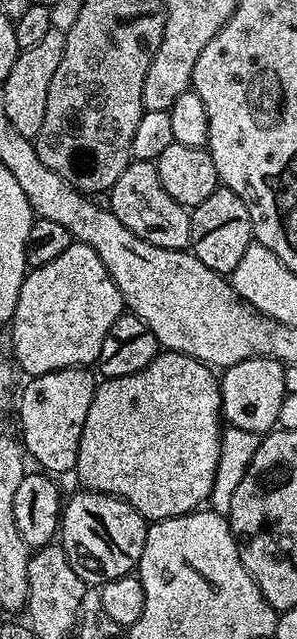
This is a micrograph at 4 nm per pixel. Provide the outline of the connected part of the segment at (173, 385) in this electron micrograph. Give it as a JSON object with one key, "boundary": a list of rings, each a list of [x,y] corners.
{"boundary":[[[157,353],[149,365],[142,371],[134,371],[134,375],[110,377],[101,380],[96,387],[96,394],[90,403],[90,412],[86,414],[86,427],[82,427],[82,439],[78,447],[78,459],[74,477],[81,481],[85,490],[93,493],[109,493],[111,497],[122,499],[144,516],[145,522],[161,521],[167,517],[177,517],[187,513],[195,513],[209,500],[211,488],[214,487],[215,471],[218,468],[220,437],[222,432],[222,395],[220,394],[220,377],[202,361],[195,361],[185,353]]]}

